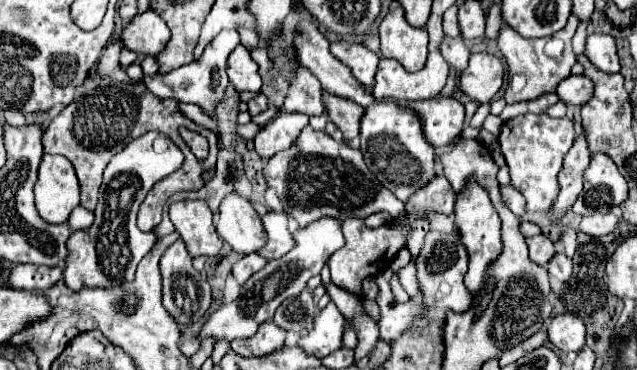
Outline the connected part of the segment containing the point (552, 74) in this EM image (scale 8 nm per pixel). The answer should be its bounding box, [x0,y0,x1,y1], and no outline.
[498,17,578,103]

